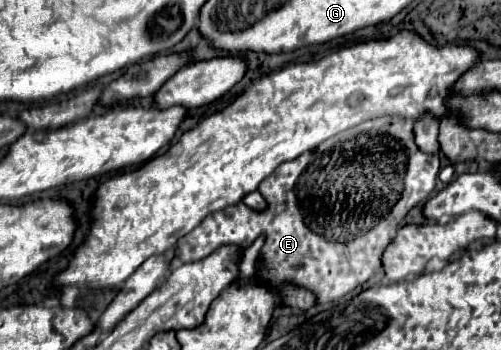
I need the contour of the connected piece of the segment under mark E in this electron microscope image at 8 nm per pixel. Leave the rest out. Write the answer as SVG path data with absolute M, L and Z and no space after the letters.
M378 118L364 122L356 128L336 134L328 142L320 144L320 148L306 152L292 162L280 164L266 180L262 180L258 188L268 204L264 210L252 210L240 202L220 212L208 214L198 228L178 240L178 260L196 262L224 244L248 248L260 234L264 234L266 244L262 246L258 264L264 264L264 268L260 268L260 278L270 288L278 290L282 282L292 282L312 290L320 304L334 302L356 286L364 284L370 276L374 276L376 270L380 270L384 248L390 244L408 210L414 204L428 200L436 186L438 170L440 158L436 154L426 154L416 146L412 120Z

